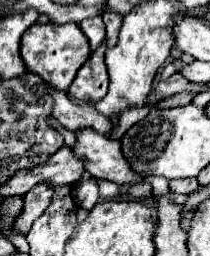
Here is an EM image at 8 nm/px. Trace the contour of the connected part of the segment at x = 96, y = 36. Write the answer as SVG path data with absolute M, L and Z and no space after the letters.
M102 16L82 20L82 22L80 22L80 30L88 36L88 40L90 40L90 48L96 50L98 44L102 42L102 38L104 38L104 22L102 22Z

